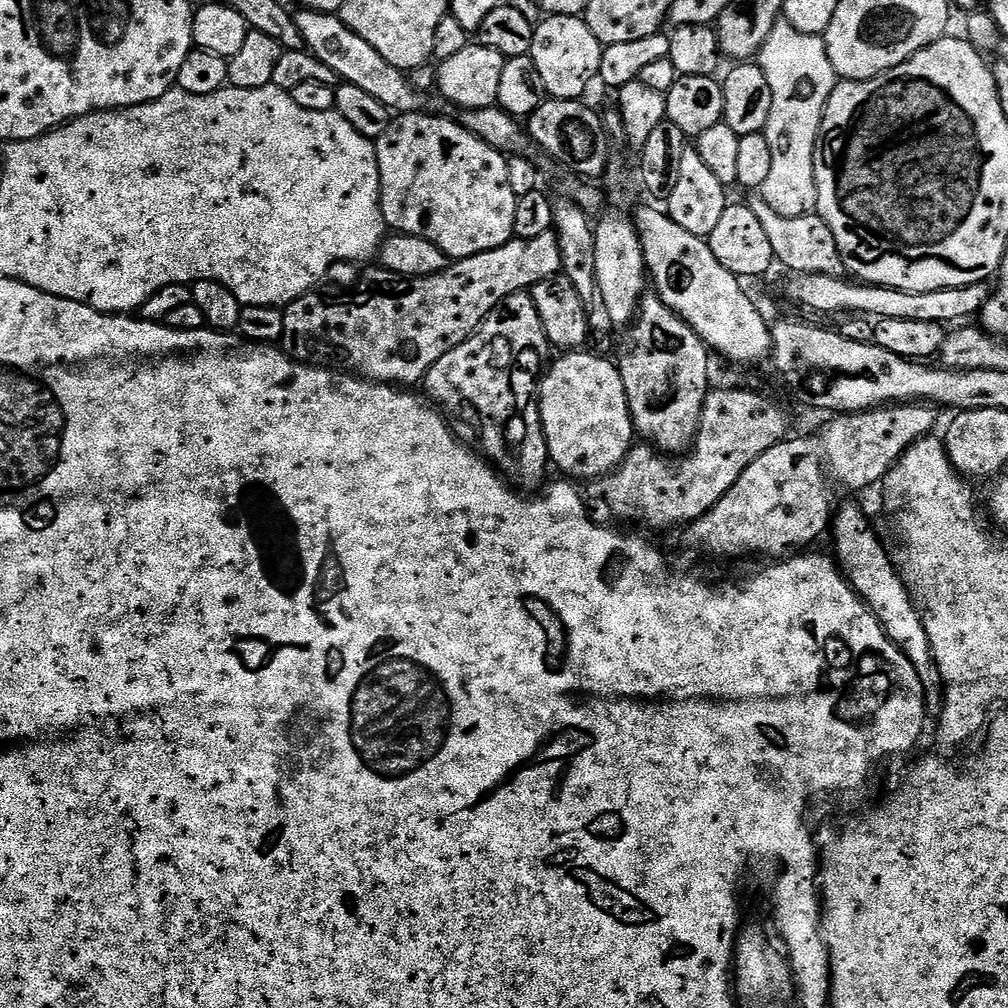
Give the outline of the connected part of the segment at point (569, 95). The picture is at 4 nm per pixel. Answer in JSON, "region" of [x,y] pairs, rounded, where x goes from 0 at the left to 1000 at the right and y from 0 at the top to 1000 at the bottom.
{"region":[[[540,16],[537,21],[528,29],[526,55],[530,65],[534,65],[534,77],[538,77],[540,91],[550,99],[576,98],[583,82],[594,76],[600,45],[589,38],[585,26],[576,17]]]}

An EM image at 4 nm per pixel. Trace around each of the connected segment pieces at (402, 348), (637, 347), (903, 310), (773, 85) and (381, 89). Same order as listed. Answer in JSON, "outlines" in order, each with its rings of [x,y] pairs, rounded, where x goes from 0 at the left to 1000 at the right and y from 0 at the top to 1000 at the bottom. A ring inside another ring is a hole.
{"outlines":[[[[551,229],[534,232],[534,236],[526,236],[525,238],[509,236],[490,248],[482,248],[478,252],[470,252],[466,256],[458,256],[445,261],[444,265],[435,272],[427,272],[426,274],[386,273],[381,276],[385,278],[361,278],[350,290],[317,290],[318,288],[311,288],[300,292],[281,307],[282,318],[280,319],[280,331],[276,341],[285,353],[295,357],[297,361],[308,361],[314,365],[328,365],[330,367],[345,366],[352,372],[359,373],[363,377],[371,377],[375,381],[409,383],[412,377],[413,380],[420,378],[422,370],[425,369],[427,363],[431,363],[431,359],[435,359],[435,355],[438,355],[438,351],[442,351],[446,347],[450,347],[450,343],[462,339],[465,333],[472,328],[474,322],[486,312],[486,308],[490,308],[490,304],[494,304],[498,300],[498,296],[502,296],[511,290],[524,290],[534,280],[553,273],[556,269],[556,237],[552,234]]],[[[649,292],[640,293],[636,297],[634,307],[620,329],[623,330],[615,341],[613,364],[617,383],[621,387],[630,432],[656,449],[682,449],[688,437],[690,436],[690,429],[694,426],[696,403],[704,388],[704,380],[702,381],[704,346],[694,338],[679,316],[669,312],[669,308],[662,306]]],[[[790,272],[785,277],[786,279],[782,282],[783,296],[791,298],[796,305],[803,306],[806,310],[837,310],[833,312],[852,312],[854,314],[869,317],[895,315],[903,319],[927,319],[938,323],[945,319],[959,318],[956,317],[959,313],[967,314],[982,293],[979,281],[926,290],[896,290],[879,284],[846,280],[841,276],[819,272],[800,272],[799,274]]],[[[781,22],[771,23],[752,53],[754,68],[764,81],[764,117],[758,126],[764,141],[764,173],[756,188],[756,197],[773,214],[796,214],[809,203],[810,182],[806,154],[819,101],[829,88],[831,76],[823,65],[819,46],[813,36],[792,34]]],[[[298,10],[295,16],[293,13],[292,28],[293,31],[294,28],[298,31],[298,36],[302,39],[301,47],[313,56],[315,62],[327,65],[327,69],[331,69],[331,73],[340,82],[355,85],[355,89],[363,89],[367,97],[375,97],[375,101],[379,101],[379,105],[383,105],[390,112],[440,113],[445,110],[446,104],[439,97],[432,97],[433,99],[425,103],[426,92],[414,89],[398,68],[387,65],[387,62],[383,62],[383,58],[379,58],[379,54],[375,54],[375,50],[371,50],[371,46],[367,46],[363,38],[355,38],[351,30],[342,26],[336,15]]]]}

